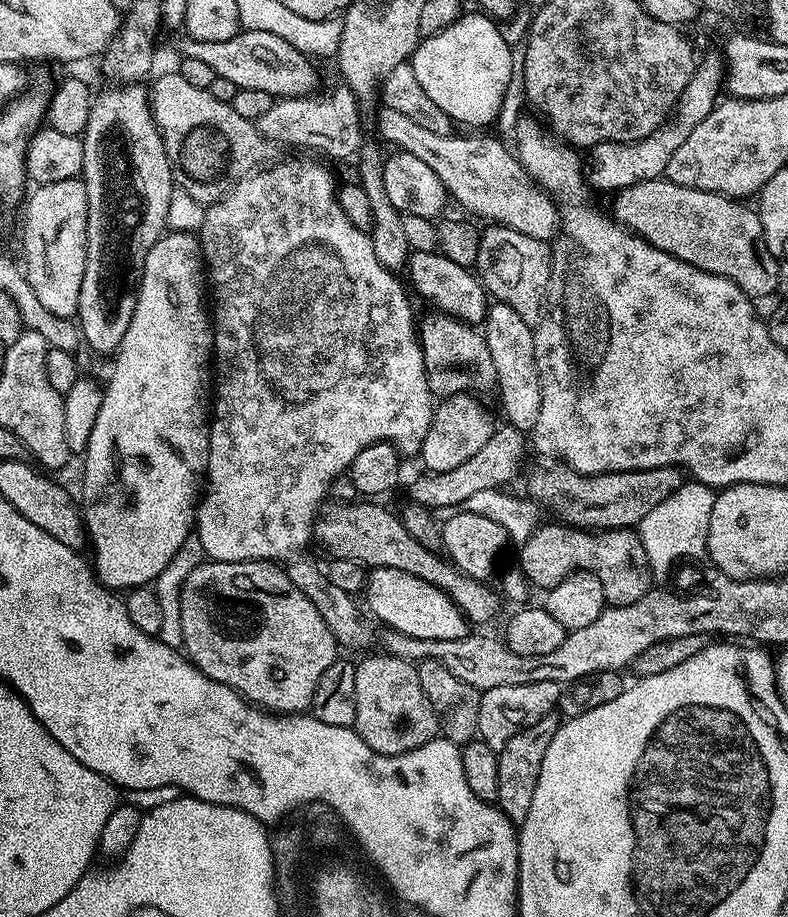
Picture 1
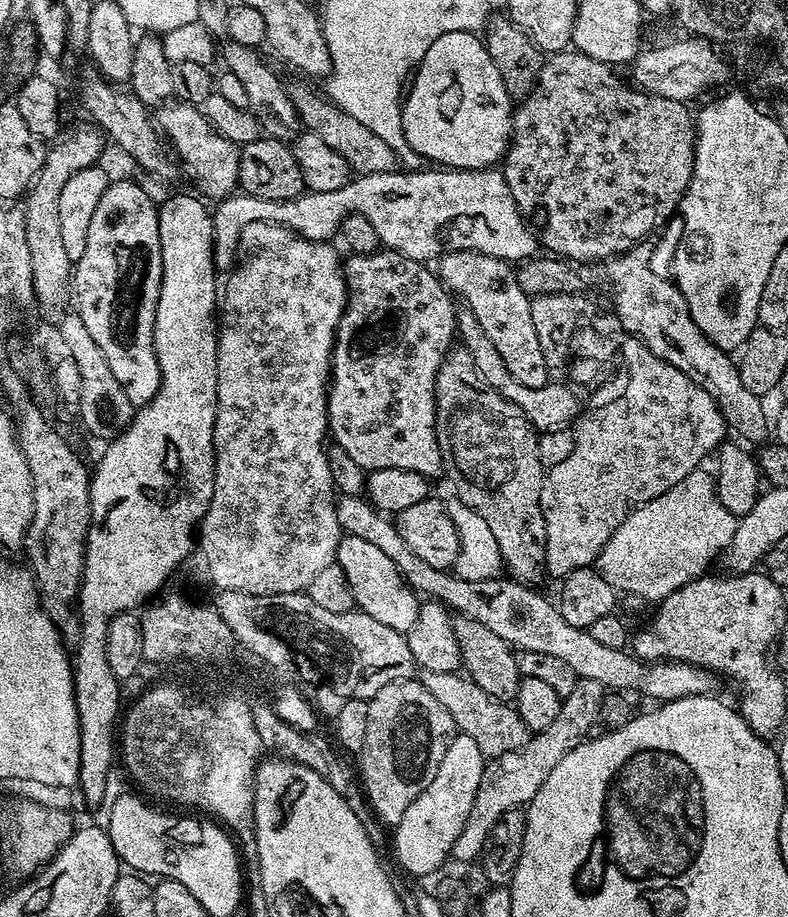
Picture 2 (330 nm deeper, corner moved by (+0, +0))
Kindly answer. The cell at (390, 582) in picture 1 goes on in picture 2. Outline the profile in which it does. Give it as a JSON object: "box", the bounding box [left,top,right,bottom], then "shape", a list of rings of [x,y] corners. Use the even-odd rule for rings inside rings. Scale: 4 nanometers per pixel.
{"box":[335,534,421,633],"shape":[[[344,534],[340,537],[335,563],[340,564],[342,570],[346,570],[346,579],[350,581],[350,590],[354,590],[356,608],[359,611],[370,614],[370,618],[390,626],[390,630],[408,633],[410,626],[414,626],[414,618],[418,618],[421,601],[417,593],[408,587],[390,558],[382,554],[373,543]]]}

